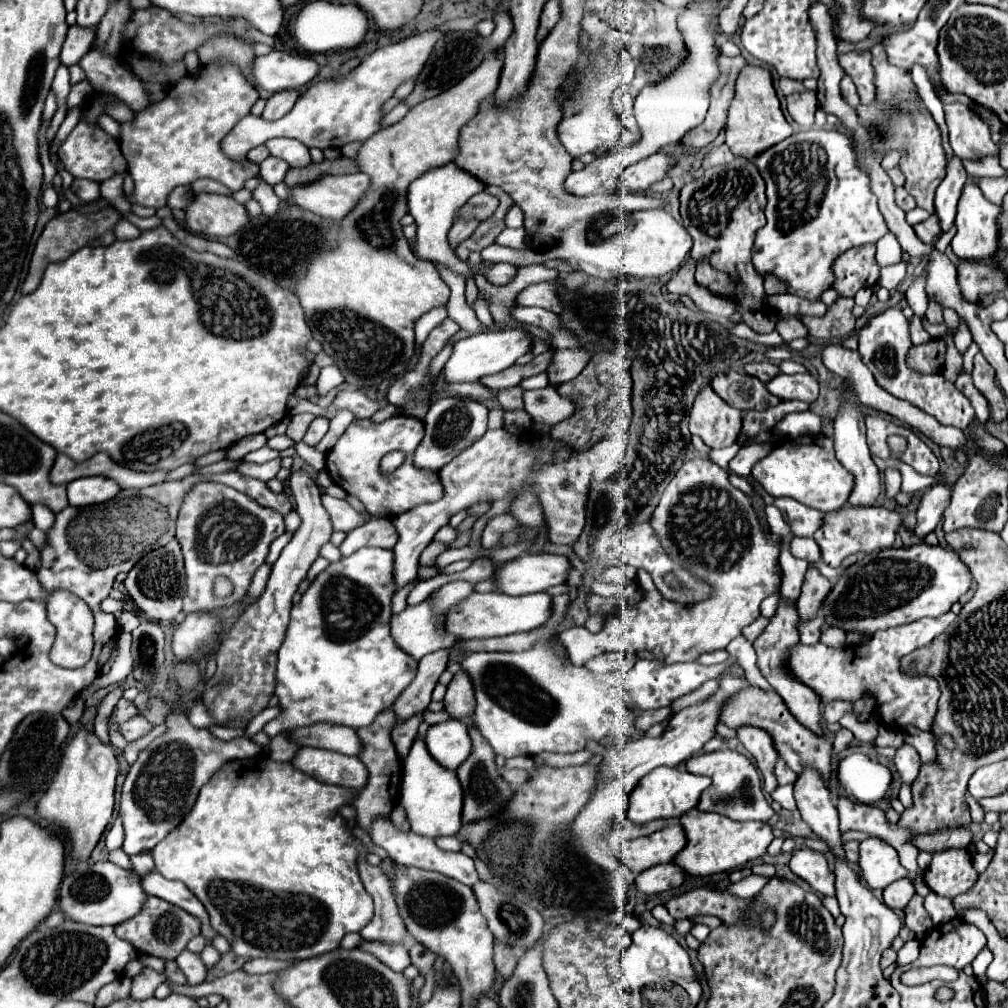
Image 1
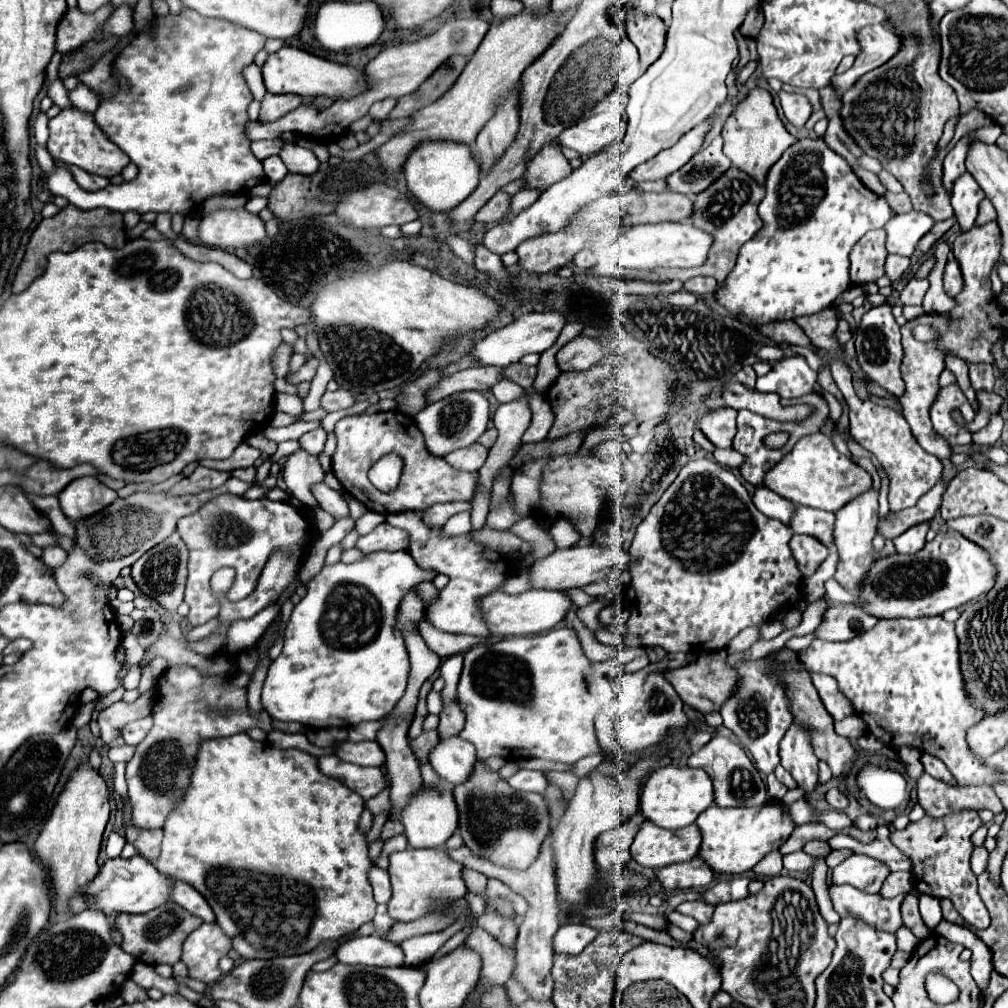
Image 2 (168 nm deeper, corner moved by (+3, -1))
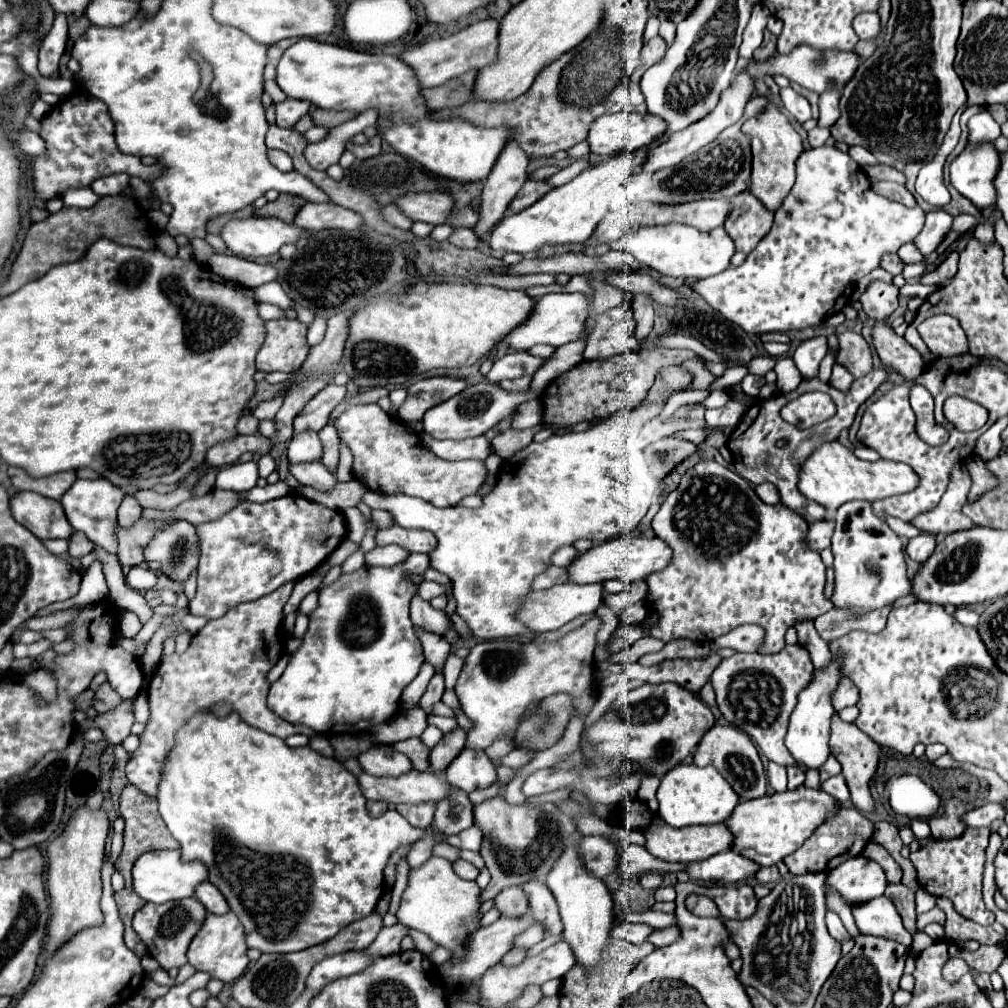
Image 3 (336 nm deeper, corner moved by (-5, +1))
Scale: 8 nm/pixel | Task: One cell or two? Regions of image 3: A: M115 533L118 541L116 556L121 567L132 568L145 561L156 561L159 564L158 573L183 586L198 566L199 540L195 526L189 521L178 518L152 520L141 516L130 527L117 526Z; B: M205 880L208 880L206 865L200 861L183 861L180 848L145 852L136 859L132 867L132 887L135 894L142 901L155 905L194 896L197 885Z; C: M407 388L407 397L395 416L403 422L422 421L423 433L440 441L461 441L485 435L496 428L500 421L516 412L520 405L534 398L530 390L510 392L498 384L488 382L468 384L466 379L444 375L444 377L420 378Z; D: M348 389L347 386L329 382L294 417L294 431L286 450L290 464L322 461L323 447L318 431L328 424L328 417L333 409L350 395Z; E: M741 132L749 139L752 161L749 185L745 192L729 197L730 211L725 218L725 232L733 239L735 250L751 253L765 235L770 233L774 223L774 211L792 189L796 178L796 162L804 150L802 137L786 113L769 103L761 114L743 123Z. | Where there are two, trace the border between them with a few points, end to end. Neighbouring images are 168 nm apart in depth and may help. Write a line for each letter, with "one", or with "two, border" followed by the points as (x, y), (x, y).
A: two, border (179, 519), (167, 528), (159, 530), (154, 535), (144, 549), (143, 554), (146, 560)
B: one
C: two, border (468, 385), (446, 400), (432, 406), (422, 416), (422, 420)
D: two, border (317, 432), (312, 429), (305, 429), (292, 436)
E: two, border (749, 185), (749, 190), (766, 208), (773, 212)

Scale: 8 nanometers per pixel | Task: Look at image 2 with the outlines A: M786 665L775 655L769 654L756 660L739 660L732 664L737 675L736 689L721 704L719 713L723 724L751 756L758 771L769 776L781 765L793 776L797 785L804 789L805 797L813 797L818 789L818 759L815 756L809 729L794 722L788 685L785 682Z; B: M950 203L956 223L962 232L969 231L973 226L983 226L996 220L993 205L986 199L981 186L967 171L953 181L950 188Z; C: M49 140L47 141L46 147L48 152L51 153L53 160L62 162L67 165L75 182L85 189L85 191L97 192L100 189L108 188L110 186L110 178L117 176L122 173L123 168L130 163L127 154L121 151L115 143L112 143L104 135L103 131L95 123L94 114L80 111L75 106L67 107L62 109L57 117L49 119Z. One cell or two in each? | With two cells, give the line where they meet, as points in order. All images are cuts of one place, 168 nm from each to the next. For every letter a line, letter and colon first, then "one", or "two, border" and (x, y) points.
A: two, border (793, 721), (781, 735), (778, 743), (777, 750), (780, 764)
B: two, border (985, 198), (978, 204), (975, 225)
C: two, border (67, 165), (76, 165), (93, 174), (109, 178)

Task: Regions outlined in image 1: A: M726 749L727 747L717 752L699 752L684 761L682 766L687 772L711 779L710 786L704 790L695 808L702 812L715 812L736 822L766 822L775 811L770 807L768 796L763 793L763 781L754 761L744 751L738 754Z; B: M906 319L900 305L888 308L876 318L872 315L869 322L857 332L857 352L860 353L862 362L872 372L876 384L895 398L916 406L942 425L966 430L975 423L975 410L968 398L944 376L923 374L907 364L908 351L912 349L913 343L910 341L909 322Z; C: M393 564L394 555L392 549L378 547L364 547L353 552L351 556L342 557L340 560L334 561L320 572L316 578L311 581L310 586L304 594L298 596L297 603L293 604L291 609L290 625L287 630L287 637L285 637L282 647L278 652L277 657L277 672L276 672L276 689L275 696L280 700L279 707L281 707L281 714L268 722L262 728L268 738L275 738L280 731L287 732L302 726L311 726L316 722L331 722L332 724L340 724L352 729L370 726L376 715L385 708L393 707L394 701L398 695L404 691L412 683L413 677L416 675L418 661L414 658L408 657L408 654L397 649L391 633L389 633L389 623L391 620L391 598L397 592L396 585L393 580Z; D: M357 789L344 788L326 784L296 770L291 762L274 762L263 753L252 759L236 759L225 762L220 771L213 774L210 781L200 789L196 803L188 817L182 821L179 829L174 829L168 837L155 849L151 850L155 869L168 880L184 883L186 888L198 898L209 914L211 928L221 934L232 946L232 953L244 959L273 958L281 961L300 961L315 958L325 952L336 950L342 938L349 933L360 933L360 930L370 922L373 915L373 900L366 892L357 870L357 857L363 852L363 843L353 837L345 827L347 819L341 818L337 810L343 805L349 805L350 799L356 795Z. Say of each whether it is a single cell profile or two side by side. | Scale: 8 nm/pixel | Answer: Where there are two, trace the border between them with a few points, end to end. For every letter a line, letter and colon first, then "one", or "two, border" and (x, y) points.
A: one
B: one
C: one
D: one

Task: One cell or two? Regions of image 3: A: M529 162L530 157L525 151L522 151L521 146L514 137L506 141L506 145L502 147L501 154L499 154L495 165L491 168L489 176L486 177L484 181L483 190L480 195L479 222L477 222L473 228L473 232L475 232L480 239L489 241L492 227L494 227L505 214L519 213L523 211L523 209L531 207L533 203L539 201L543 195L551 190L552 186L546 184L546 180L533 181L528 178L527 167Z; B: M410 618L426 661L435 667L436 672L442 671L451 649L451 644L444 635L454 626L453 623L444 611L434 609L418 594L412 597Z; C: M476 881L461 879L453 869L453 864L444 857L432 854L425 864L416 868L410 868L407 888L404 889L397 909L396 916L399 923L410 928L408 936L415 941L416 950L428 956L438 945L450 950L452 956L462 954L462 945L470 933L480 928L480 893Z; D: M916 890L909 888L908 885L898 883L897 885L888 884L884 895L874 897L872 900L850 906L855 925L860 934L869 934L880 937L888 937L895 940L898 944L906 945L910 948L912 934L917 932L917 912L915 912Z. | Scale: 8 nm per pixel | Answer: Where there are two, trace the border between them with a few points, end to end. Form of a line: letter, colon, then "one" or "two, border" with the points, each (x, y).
A: two, border (528, 179), (509, 201), (507, 205), (508, 212)
B: two, border (414, 626), (420, 626), (443, 637)
C: two, border (410, 930), (416, 929), (424, 932), (437, 945)
D: two, border (883, 895), (892, 902), (901, 917), (903, 926), (911, 934)

